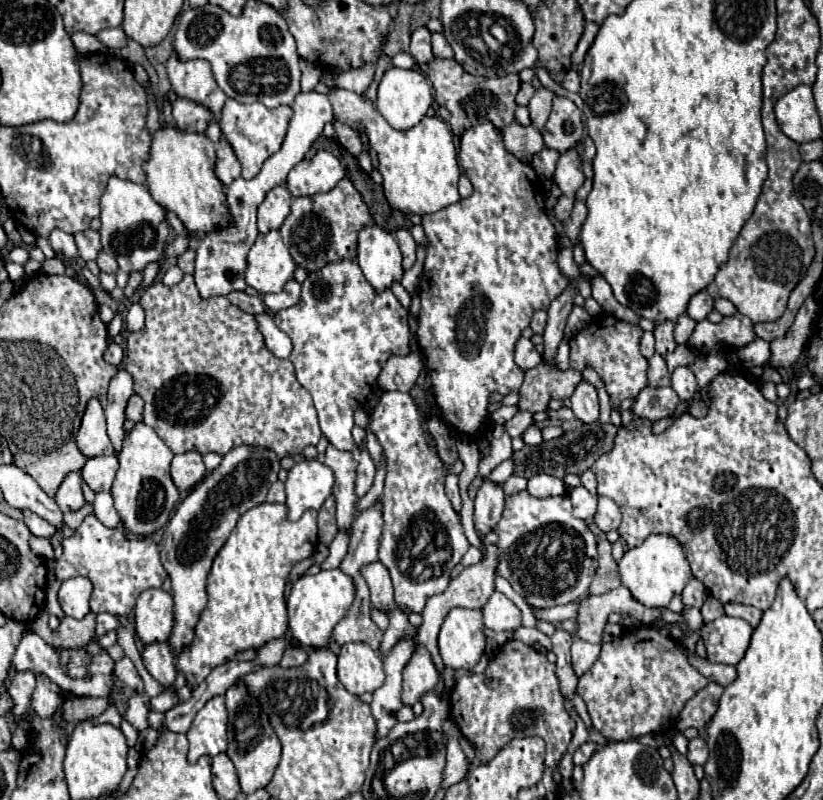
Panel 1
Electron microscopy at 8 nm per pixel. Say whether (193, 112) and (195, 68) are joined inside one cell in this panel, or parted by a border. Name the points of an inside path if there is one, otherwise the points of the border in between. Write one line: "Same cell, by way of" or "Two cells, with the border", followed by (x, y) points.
Two cells, with the border (178, 96), (187, 99), (192, 99), (193, 101), (202, 103), (205, 107), (208, 107), (217, 117)

